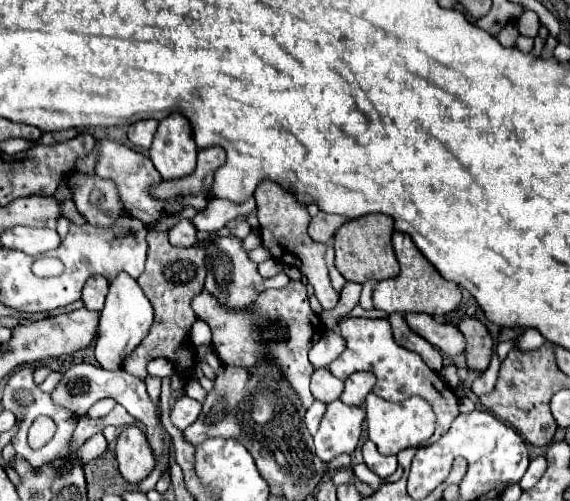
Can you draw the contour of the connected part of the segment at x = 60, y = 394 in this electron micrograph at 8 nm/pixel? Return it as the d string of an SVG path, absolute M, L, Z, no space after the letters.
M72 364L64 374L62 374L62 380L58 382L58 386L52 390L52 400L54 404L62 406L62 408L68 408L70 412L78 414L78 416L84 416L88 412L88 408L102 400L102 398L114 398L118 404L122 404L138 422L142 422L148 430L146 430L146 436L148 436L148 442L154 450L154 456L158 458L158 454L162 454L162 428L160 428L160 422L156 418L156 412L154 412L154 404L150 402L148 398L148 392L146 392L146 386L144 386L144 380L136 378L136 376L130 376L128 372L124 370L104 370L100 366L92 366L92 364Z

